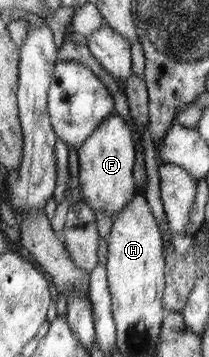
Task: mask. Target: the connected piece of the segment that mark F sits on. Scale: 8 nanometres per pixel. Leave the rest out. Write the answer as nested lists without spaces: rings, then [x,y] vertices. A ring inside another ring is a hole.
[[[115,113],[104,119],[83,147],[77,150],[80,163],[79,186],[82,187],[84,202],[93,212],[107,212],[113,219],[130,203],[138,190],[133,178],[136,148],[133,133],[130,132],[127,121]]]

